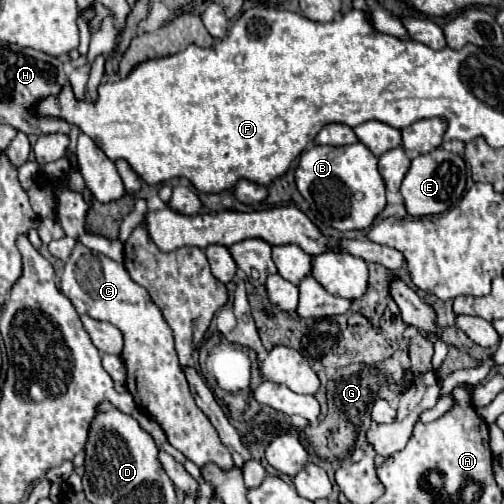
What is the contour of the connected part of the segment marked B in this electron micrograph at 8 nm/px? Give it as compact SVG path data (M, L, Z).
M361 142L351 146L313 146L299 158L295 182L301 196L309 202L309 210L321 224L347 232L367 230L387 206L385 182L377 170L377 156Z

